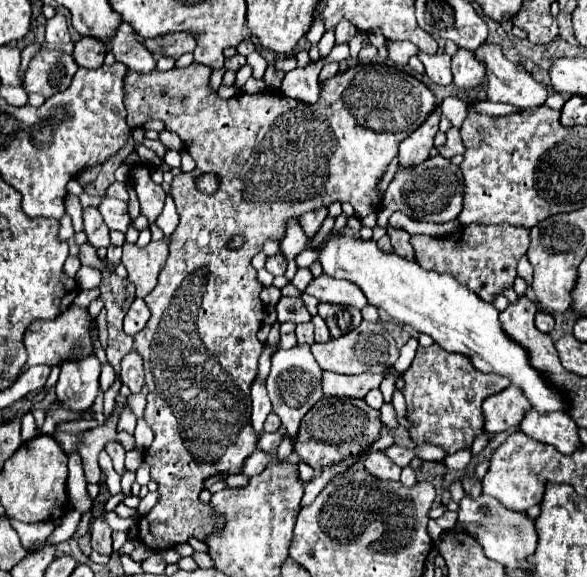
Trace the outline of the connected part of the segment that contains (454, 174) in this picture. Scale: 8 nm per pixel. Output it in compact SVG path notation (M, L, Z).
M436 155L410 171L396 173L394 181L388 185L384 199L378 207L378 225L386 227L394 211L402 211L414 221L448 223L460 215L462 201L464 201L464 177L460 167L454 167L448 159Z

